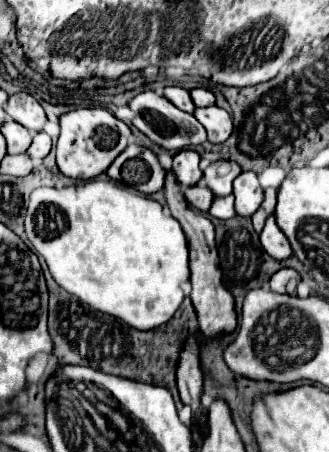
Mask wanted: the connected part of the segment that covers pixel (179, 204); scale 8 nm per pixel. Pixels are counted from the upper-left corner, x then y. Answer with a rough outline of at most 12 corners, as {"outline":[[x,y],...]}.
{"outline":[[166,176],[166,202],[190,250],[192,304],[206,336],[236,328],[214,226]]}

